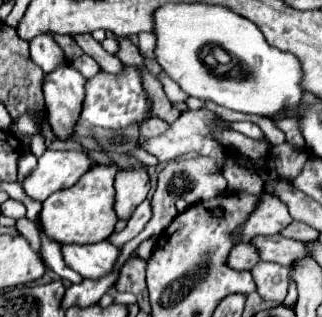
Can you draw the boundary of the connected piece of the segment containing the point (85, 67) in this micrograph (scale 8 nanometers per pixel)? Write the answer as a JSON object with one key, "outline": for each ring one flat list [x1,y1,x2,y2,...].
{"outline":[[83,54,79,58,75,59,72,62,72,65,78,69,83,76,85,76,85,79,92,78,100,71,97,62,87,54]]}

